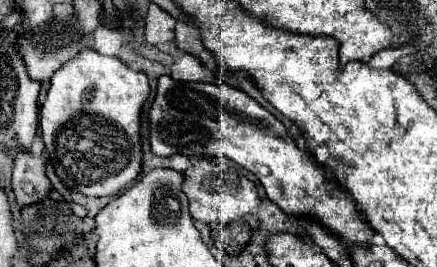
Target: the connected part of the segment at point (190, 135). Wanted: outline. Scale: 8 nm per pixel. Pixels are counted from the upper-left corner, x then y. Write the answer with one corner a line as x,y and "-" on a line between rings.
162,75
158,79
158,91
156,99
150,105
148,111
150,119
150,149
154,155
170,157
170,155
188,155
188,157
206,157
206,155
224,155
238,165
252,171
258,181
264,185
266,195
270,201
274,201
282,211
290,215
308,215
320,221
326,229
332,229
340,237
344,237
346,243
364,245
366,241
372,241
374,231
364,221
364,215
358,211
356,201
346,189
340,189
334,185
334,181
326,179
326,173
322,167
316,165
312,155
308,151
300,151
290,137
286,127
260,103
256,103
250,95
244,91
230,87
230,85
214,85
214,83
180,83
174,81
168,75

